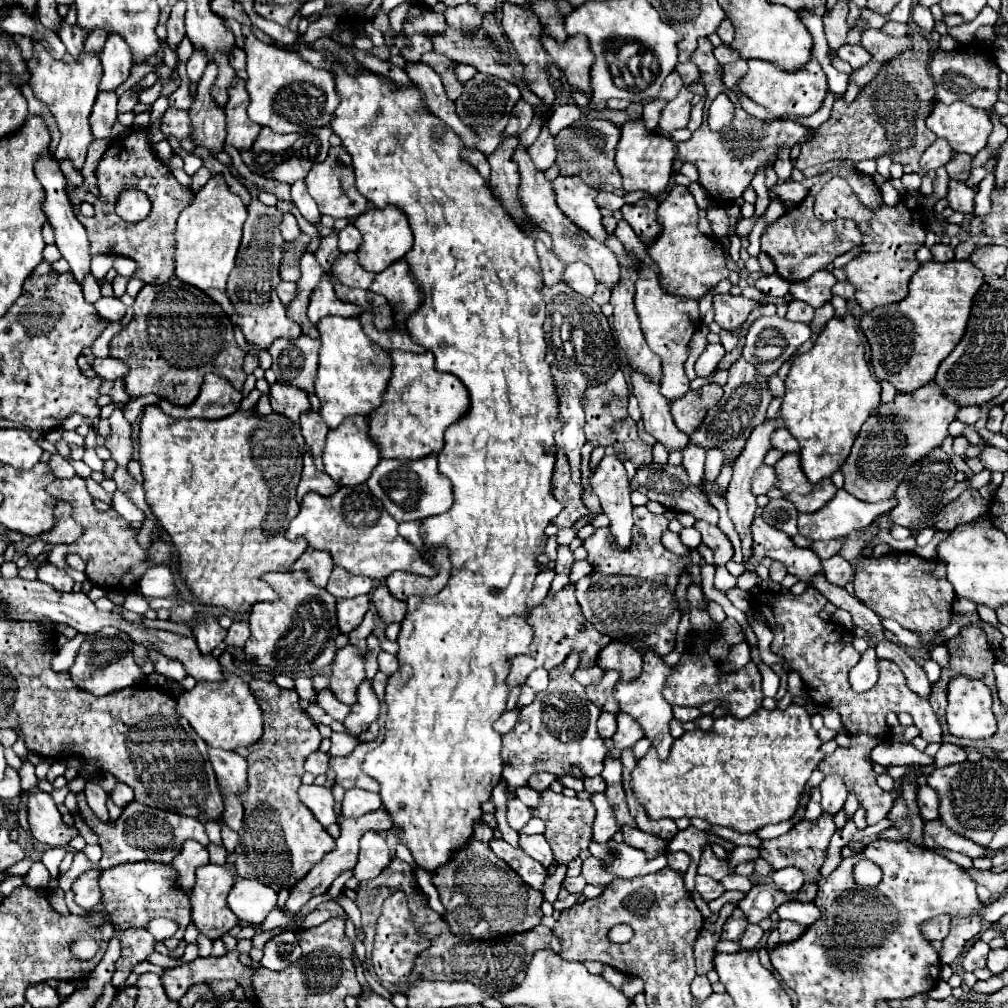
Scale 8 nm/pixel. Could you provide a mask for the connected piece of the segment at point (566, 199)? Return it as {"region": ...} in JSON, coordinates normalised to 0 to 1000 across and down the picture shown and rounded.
{"region":[[[552,176],[548,180],[552,201],[567,221],[571,221],[585,235],[599,241],[603,231],[597,225],[595,207],[589,201],[591,189],[583,186],[575,176]]]}

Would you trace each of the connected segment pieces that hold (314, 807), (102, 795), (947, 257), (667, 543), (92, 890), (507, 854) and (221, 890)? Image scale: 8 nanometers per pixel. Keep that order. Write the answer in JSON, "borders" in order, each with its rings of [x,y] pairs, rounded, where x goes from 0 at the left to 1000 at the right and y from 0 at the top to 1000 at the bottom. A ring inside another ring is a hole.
{"borders":[[[[300,779],[296,783],[296,791],[312,807],[312,811],[319,816],[319,820],[327,820],[329,816],[333,816],[331,791],[327,783],[315,779]]],[[[93,773],[93,775],[87,775],[87,777],[85,777],[83,789],[85,789],[85,793],[87,793],[89,803],[95,807],[95,811],[105,816],[105,814],[107,814],[107,801],[105,801],[107,787],[105,787],[105,785],[99,781],[99,777]]],[[[925,243],[923,245],[925,253],[927,253],[927,259],[933,259],[933,261],[938,261],[938,259],[944,259],[946,257],[946,247],[942,243]]],[[[662,526],[657,532],[657,539],[662,545],[673,551],[681,548],[681,542],[676,539],[672,529]]],[[[89,862],[85,866],[81,866],[73,876],[71,876],[71,884],[73,884],[73,894],[83,902],[89,904],[93,898],[99,896],[101,886],[97,880],[97,872],[99,872],[99,864],[97,862]]],[[[488,832],[486,834],[486,842],[500,854],[504,856],[526,880],[538,882],[538,876],[542,872],[542,864],[540,860],[536,860],[536,856],[532,856],[524,846],[510,842],[506,836],[502,836],[500,832]]],[[[206,856],[206,858],[194,862],[194,876],[192,876],[190,886],[188,886],[190,916],[196,920],[196,924],[200,928],[204,928],[210,934],[218,932],[222,926],[226,926],[230,920],[236,918],[234,908],[230,908],[230,904],[224,898],[224,890],[226,890],[226,884],[230,882],[230,878],[232,878],[232,872],[234,872],[234,868],[230,868],[230,864],[222,858],[218,860],[218,858]]]]}

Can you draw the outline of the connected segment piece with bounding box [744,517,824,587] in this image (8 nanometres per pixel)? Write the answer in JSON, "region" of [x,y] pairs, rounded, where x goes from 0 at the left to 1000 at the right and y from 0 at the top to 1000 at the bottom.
{"region":[[[756,513],[748,515],[746,529],[748,529],[746,557],[738,559],[740,564],[748,564],[750,561],[756,559],[758,553],[764,553],[778,559],[782,568],[790,570],[802,582],[806,582],[806,572],[817,570],[815,557],[804,543],[788,541],[788,537],[778,527],[760,521]]]}

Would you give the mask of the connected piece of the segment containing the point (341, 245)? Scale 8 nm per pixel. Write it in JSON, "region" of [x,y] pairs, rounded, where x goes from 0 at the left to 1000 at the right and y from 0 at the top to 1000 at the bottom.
{"region":[[[347,221],[347,223],[343,223],[339,229],[335,229],[335,247],[341,249],[341,251],[345,251],[345,249],[355,249],[357,237],[359,237],[357,229]]]}

